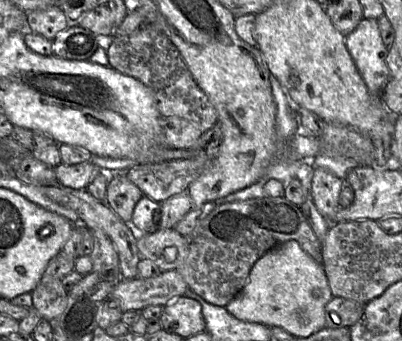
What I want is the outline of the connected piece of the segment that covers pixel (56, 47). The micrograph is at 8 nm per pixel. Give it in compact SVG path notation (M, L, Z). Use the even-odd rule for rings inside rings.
M79 25L69 26L52 42L53 55L76 61L90 59L98 46L98 35Z

